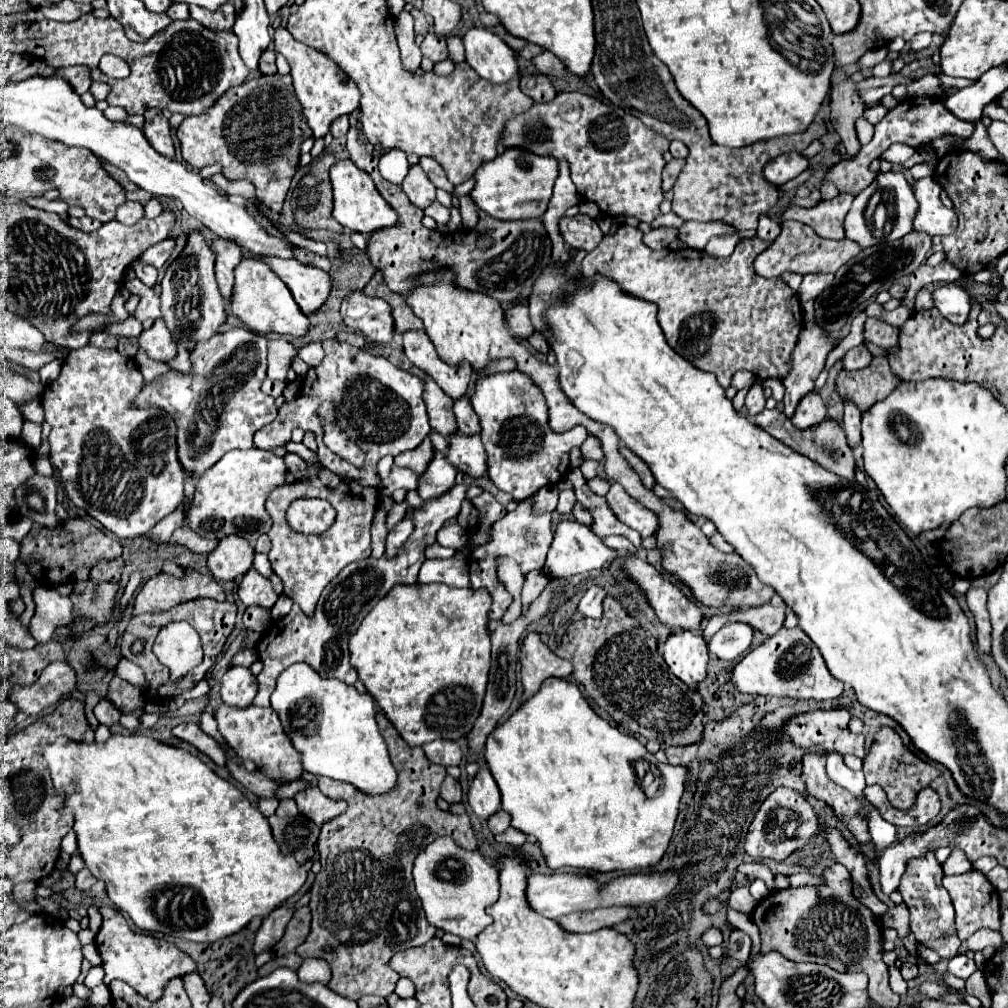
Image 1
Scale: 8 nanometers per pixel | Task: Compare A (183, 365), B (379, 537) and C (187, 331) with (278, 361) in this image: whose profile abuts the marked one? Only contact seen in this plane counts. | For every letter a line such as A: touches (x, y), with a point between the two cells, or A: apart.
A: apart
B: apart
C: apart

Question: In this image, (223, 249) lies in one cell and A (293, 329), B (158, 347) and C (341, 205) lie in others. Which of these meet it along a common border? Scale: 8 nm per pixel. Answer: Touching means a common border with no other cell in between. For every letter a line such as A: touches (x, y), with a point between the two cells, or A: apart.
A: touches (234, 281)
B: apart
C: apart

